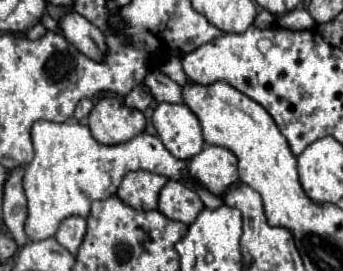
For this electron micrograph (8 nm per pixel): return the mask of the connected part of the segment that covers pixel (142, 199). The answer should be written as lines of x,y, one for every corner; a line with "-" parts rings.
133,171
125,175
121,187
117,189
117,197
137,211
153,211
157,209
159,193
167,181
169,179
165,175

